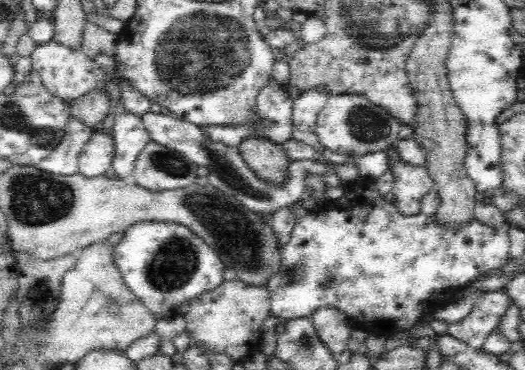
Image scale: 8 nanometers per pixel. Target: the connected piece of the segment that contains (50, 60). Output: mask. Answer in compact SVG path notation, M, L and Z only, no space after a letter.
M55 39L47 41L45 45L39 45L31 55L34 70L40 77L43 86L54 97L61 99L69 107L81 97L88 95L93 90L105 93L107 91L107 79L103 69L90 59L82 49L73 51L60 45Z

